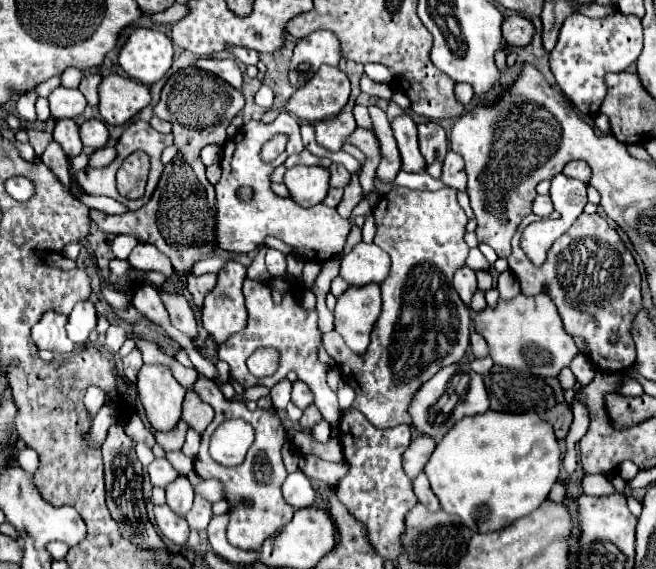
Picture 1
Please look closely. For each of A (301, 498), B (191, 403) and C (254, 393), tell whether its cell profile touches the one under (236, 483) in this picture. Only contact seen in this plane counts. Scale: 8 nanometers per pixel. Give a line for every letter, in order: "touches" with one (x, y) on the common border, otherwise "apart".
A: touches (282, 493)
B: touches (205, 403)
C: touches (237, 401)

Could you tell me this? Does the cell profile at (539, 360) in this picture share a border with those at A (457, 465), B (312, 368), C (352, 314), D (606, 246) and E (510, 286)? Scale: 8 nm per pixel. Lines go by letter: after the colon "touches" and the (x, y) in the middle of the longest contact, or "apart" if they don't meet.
A: apart
B: apart
C: apart
D: touches (540, 293)
E: touches (511, 298)

